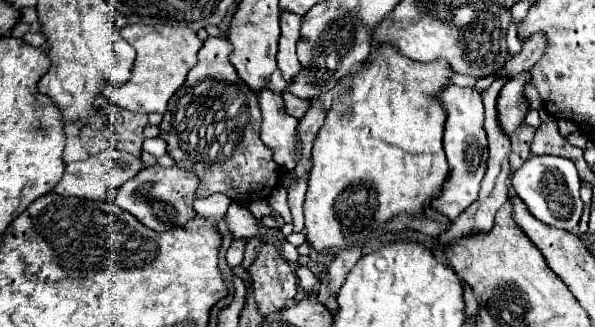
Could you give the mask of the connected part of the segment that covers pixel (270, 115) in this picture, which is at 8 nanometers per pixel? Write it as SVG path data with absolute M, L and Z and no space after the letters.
M266 84L258 92L258 104L262 110L262 126L260 138L274 152L276 162L284 170L294 170L296 154L300 154L296 142L296 126L298 120L292 118L282 102L282 94L276 94L270 84Z

